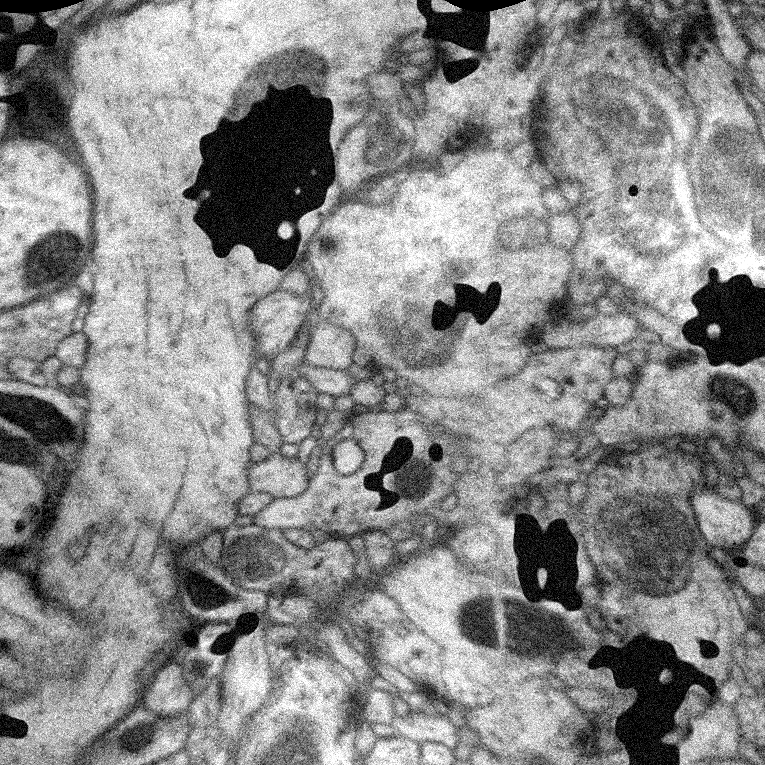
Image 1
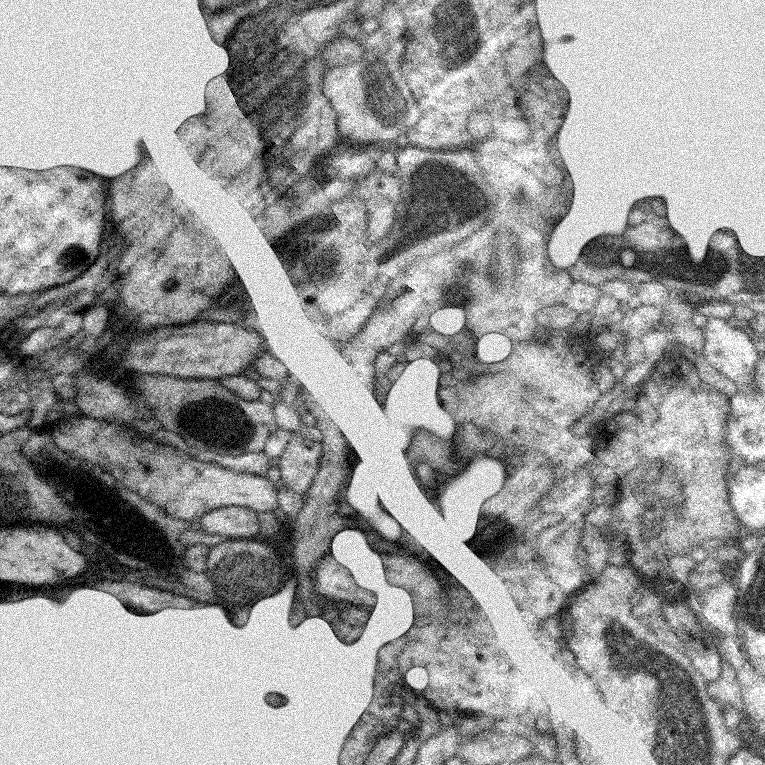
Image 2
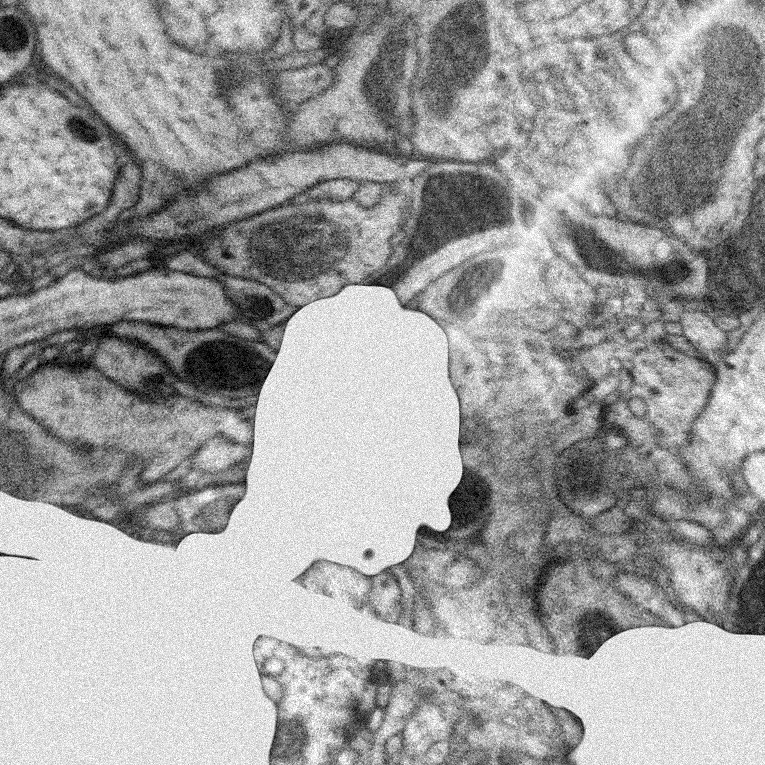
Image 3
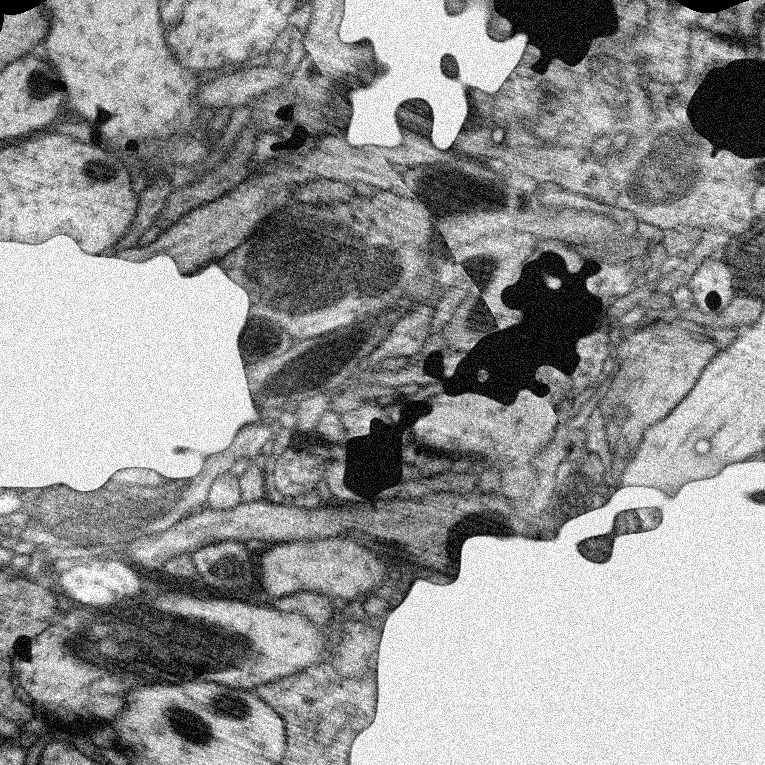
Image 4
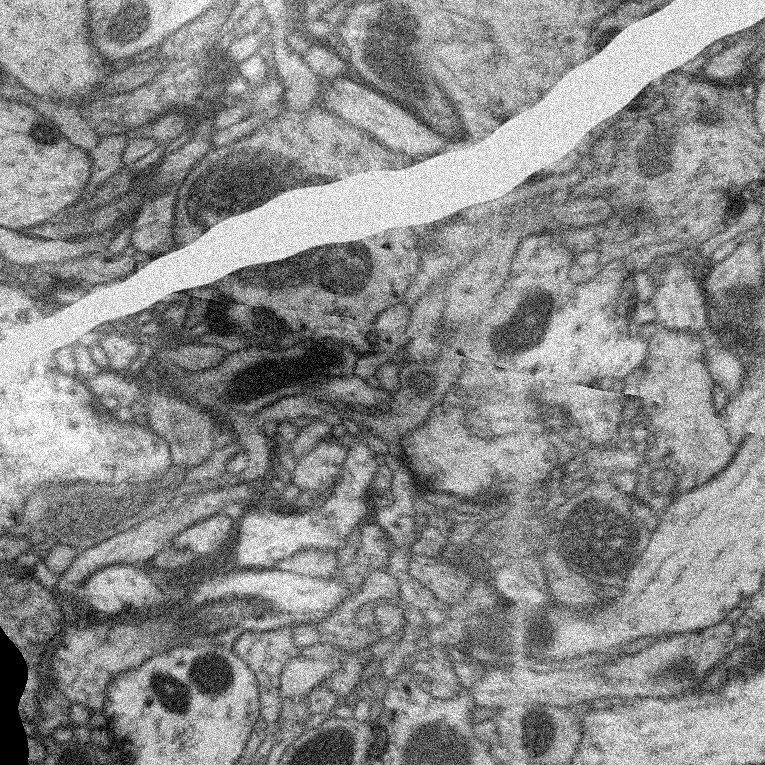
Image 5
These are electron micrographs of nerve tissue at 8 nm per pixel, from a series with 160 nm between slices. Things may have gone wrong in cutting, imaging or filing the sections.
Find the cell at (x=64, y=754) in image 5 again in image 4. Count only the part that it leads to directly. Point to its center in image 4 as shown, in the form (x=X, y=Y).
(x=56, y=757)

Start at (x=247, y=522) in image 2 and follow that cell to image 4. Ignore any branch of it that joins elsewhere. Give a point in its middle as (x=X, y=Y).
(x=225, y=493)

